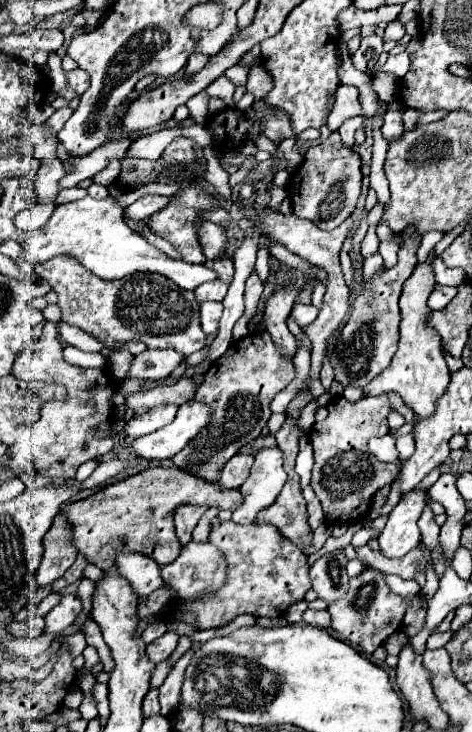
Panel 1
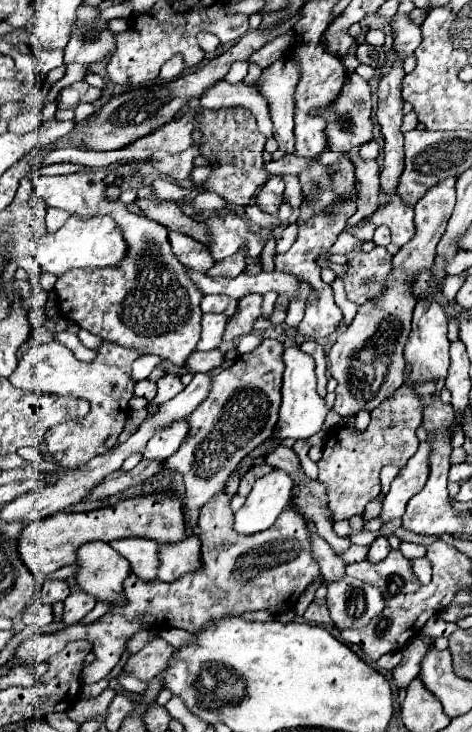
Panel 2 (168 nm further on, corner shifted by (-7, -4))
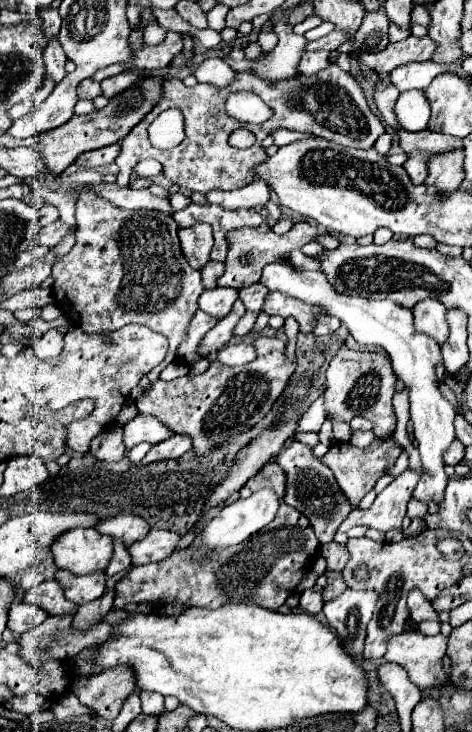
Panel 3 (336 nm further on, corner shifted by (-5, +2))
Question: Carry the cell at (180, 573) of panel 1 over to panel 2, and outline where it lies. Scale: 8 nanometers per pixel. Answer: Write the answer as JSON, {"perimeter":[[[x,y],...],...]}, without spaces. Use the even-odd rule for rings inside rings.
{"perimeter":[[[189,536],[181,542],[173,542],[171,546],[159,546],[159,570],[157,578],[163,582],[173,582],[183,574],[199,568],[199,538]]]}

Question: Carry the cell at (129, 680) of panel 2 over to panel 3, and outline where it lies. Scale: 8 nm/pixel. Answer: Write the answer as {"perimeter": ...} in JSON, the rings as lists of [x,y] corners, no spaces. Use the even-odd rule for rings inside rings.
{"perimeter":[[[139,690],[139,696],[141,696],[141,702],[143,702],[145,714],[157,714],[159,716],[163,712],[163,696],[161,694]]]}

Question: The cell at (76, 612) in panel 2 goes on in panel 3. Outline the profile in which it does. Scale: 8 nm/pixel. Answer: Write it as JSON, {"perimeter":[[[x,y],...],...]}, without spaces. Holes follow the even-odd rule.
{"perimeter":[[[57,570],[55,580],[63,586],[65,596],[71,602],[75,602],[77,606],[83,606],[103,596],[107,576],[103,572],[95,572],[93,576],[73,576],[71,572]]]}

